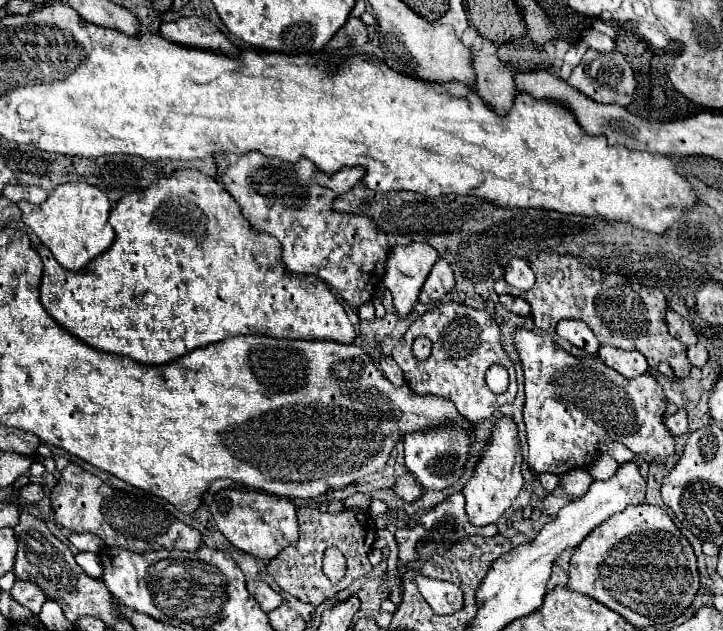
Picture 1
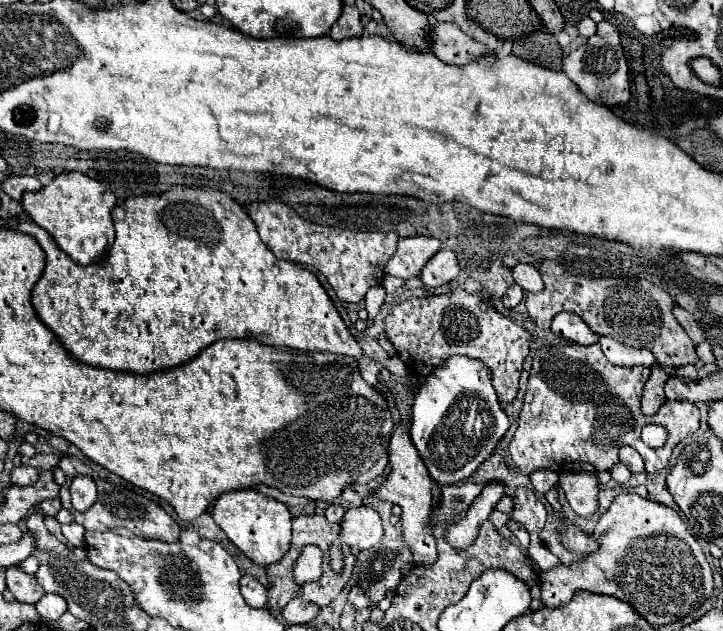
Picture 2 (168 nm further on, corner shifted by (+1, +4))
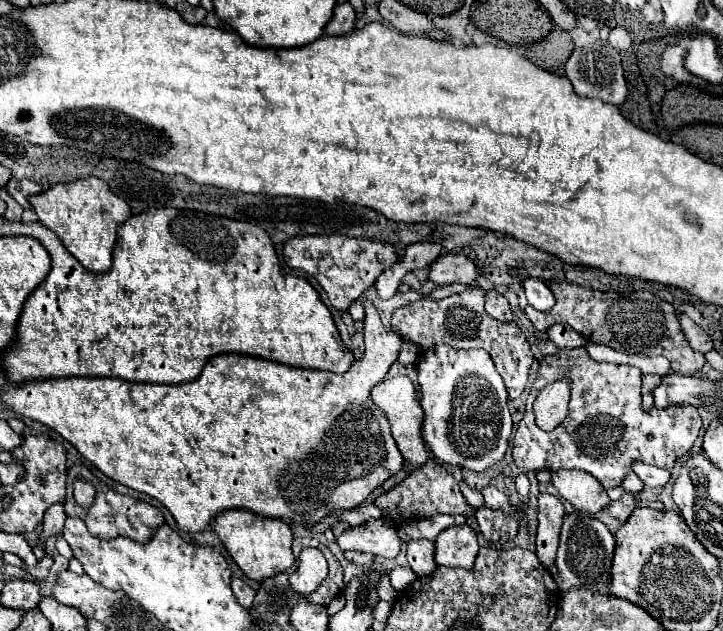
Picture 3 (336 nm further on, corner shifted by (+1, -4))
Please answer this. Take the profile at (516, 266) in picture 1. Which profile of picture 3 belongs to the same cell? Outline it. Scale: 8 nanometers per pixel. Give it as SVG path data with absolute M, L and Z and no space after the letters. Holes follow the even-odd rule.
M526 279L524 281L524 291L526 291L526 297L528 297L528 303L538 309L538 311L548 311L554 307L556 299L552 295L552 291L540 281L540 279Z

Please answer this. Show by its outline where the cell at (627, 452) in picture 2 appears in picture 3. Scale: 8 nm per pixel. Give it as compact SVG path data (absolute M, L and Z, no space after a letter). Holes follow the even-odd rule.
M636 461L632 471L644 481L646 487L664 487L670 479L670 471L666 469L660 469L660 467L654 467L654 465L646 465L646 463L640 463Z

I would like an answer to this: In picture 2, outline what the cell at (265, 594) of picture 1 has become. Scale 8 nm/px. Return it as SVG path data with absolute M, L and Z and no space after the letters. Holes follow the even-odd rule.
M242 575L240 579L240 591L246 599L246 603L254 609L264 609L268 603L268 589L252 575Z

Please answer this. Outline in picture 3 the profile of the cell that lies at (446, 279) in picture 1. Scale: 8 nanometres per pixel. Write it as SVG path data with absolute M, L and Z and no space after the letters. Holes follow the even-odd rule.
M444 253L430 265L430 281L438 287L450 283L472 285L482 275L482 269L464 253Z

